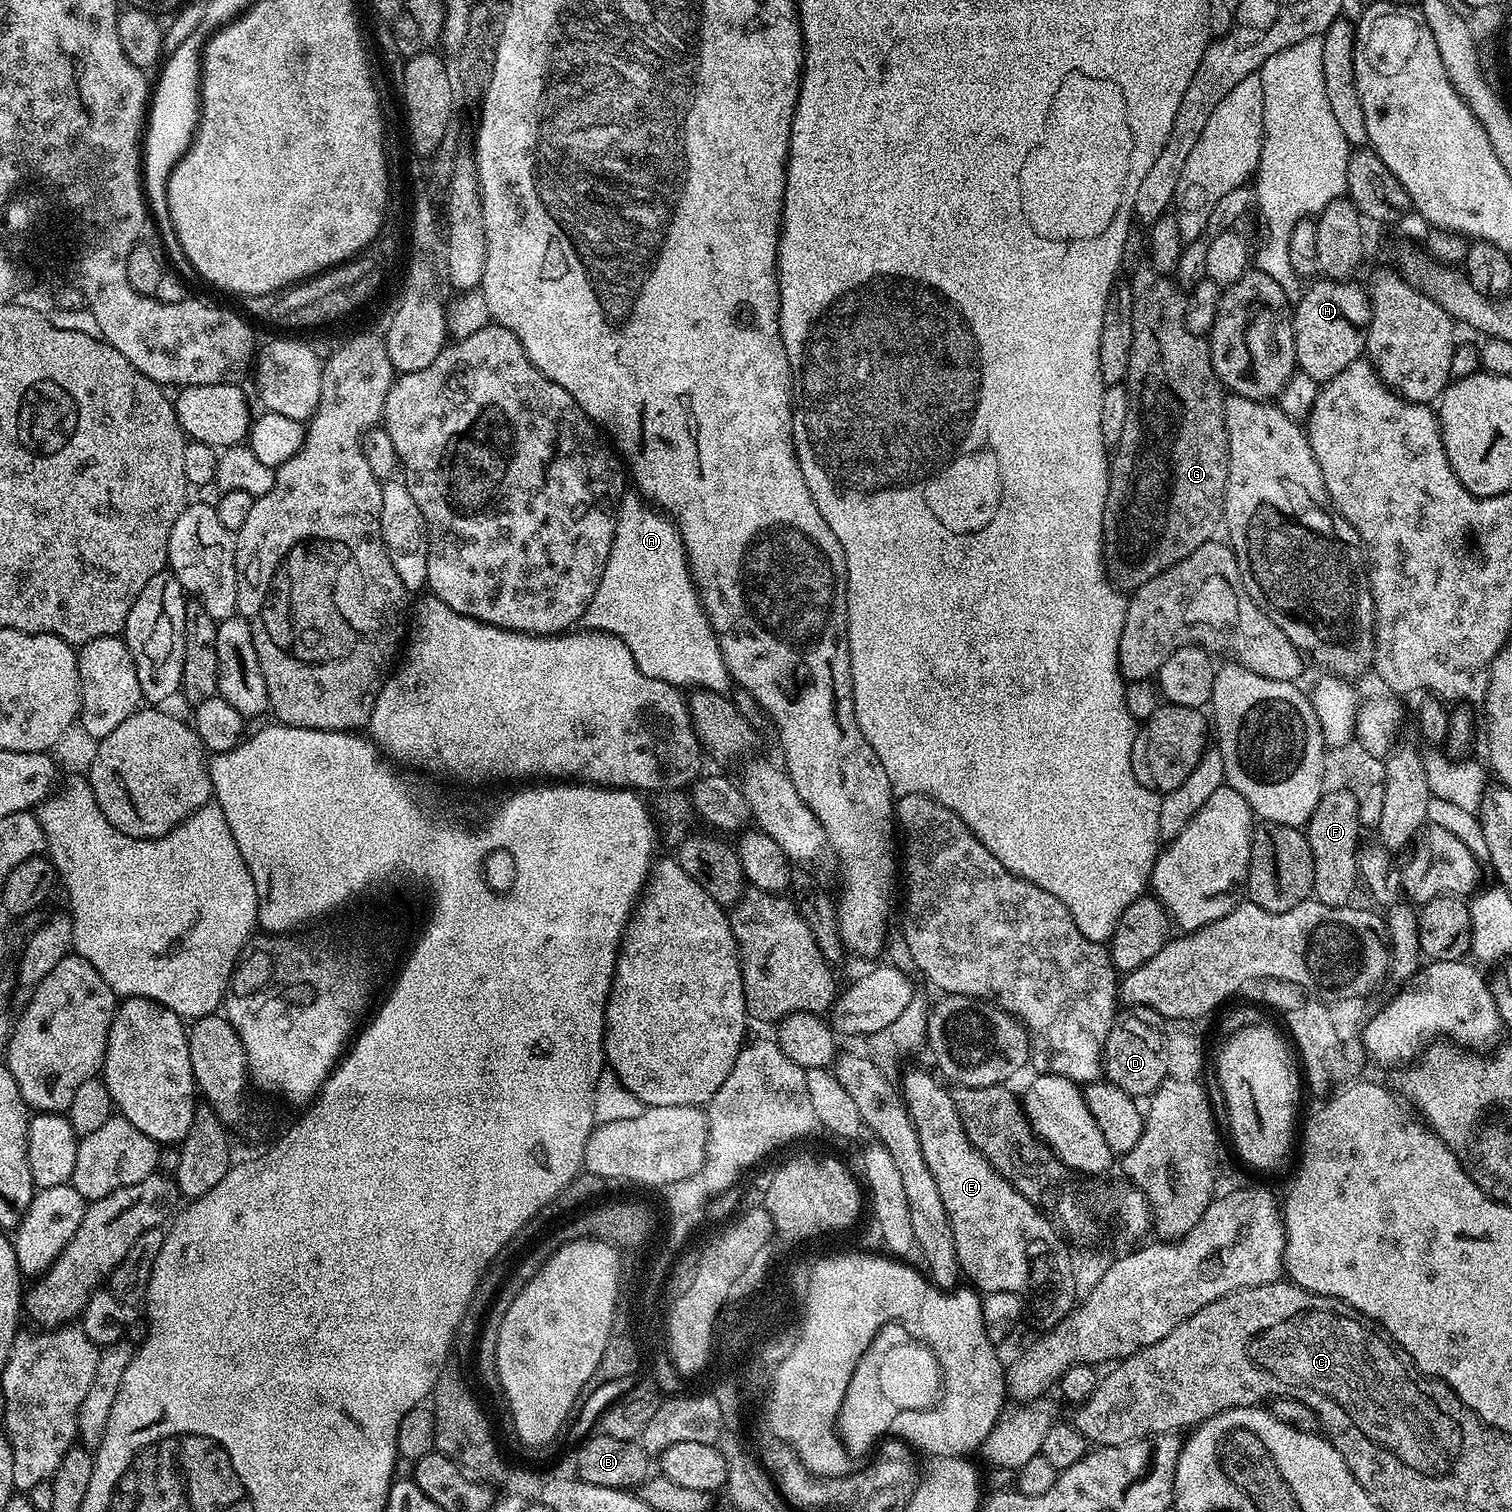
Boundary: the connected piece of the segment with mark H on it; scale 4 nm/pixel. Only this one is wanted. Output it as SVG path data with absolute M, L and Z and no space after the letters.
M1327 278L1317 279L1316 282L1295 305L1292 329L1299 371L1310 374L1310 378L1318 382L1327 382L1365 355L1368 327L1372 321L1372 302L1365 289L1363 292L1358 285L1352 284L1356 282Z

